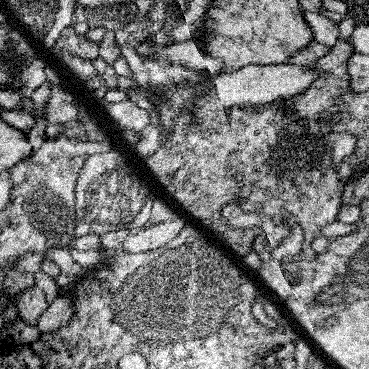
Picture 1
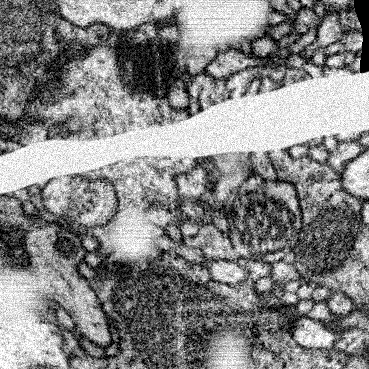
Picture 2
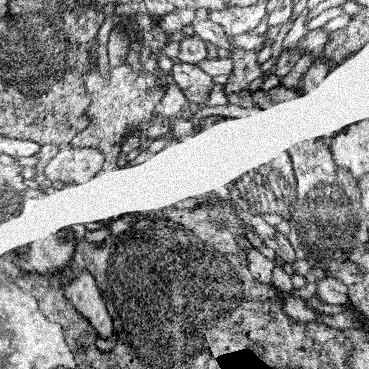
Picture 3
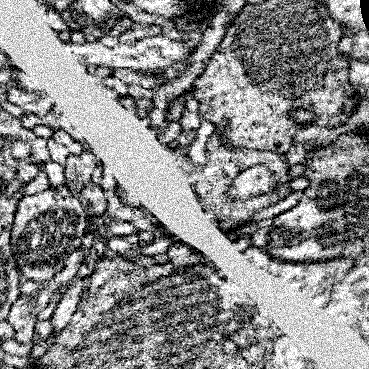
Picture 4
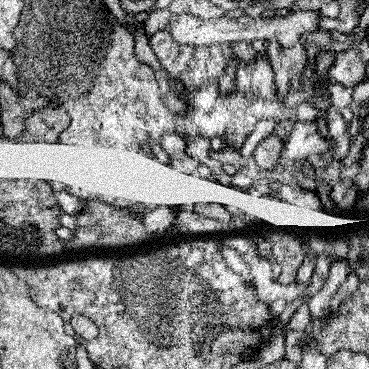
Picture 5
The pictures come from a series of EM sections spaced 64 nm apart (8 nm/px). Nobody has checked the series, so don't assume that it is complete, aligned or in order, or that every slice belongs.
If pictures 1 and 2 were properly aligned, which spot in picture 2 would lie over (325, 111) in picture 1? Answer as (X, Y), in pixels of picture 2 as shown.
(19, 40)

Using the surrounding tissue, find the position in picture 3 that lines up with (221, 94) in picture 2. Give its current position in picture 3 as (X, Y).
(207, 81)

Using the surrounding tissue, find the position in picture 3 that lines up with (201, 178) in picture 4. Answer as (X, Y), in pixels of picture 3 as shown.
(110, 123)

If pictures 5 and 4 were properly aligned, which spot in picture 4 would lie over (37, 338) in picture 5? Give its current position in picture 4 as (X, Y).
(295, 366)

